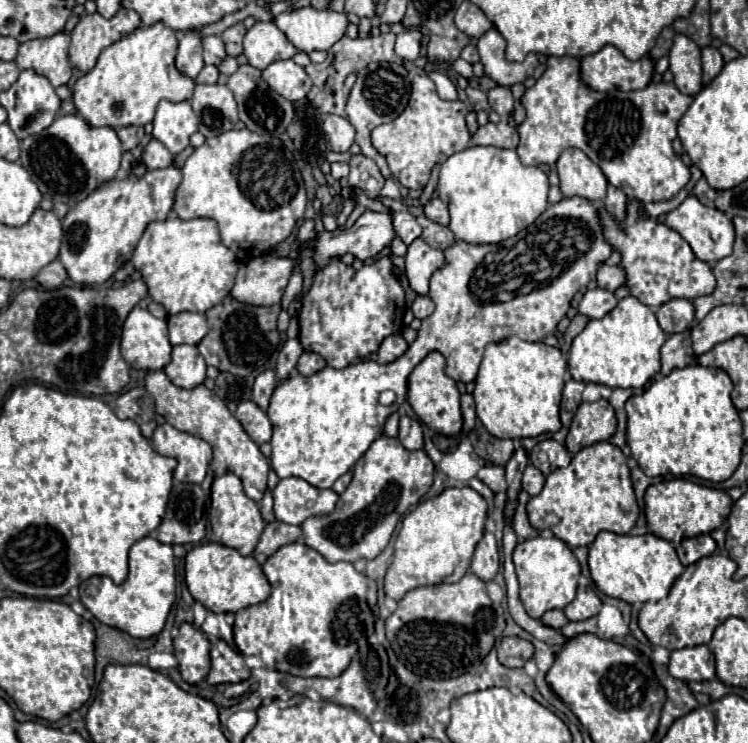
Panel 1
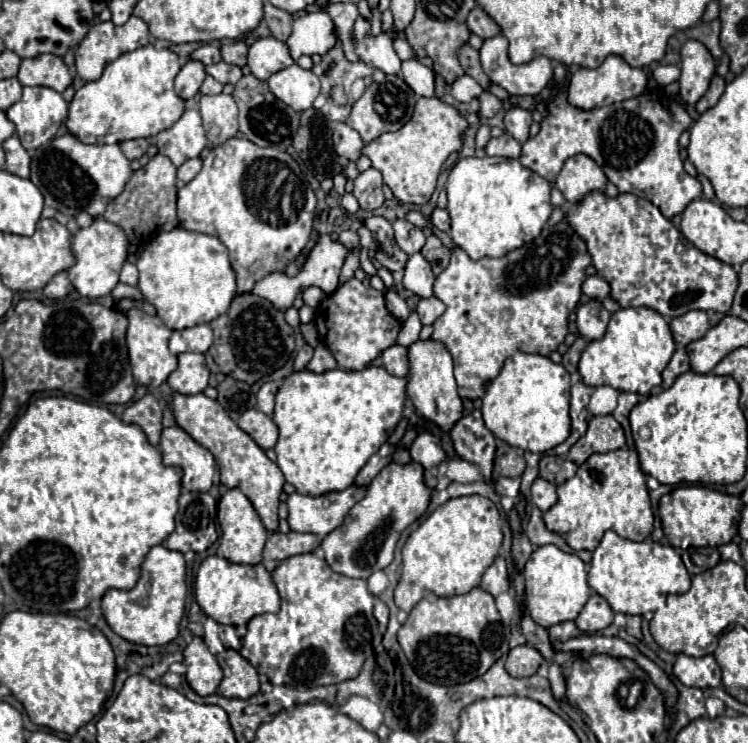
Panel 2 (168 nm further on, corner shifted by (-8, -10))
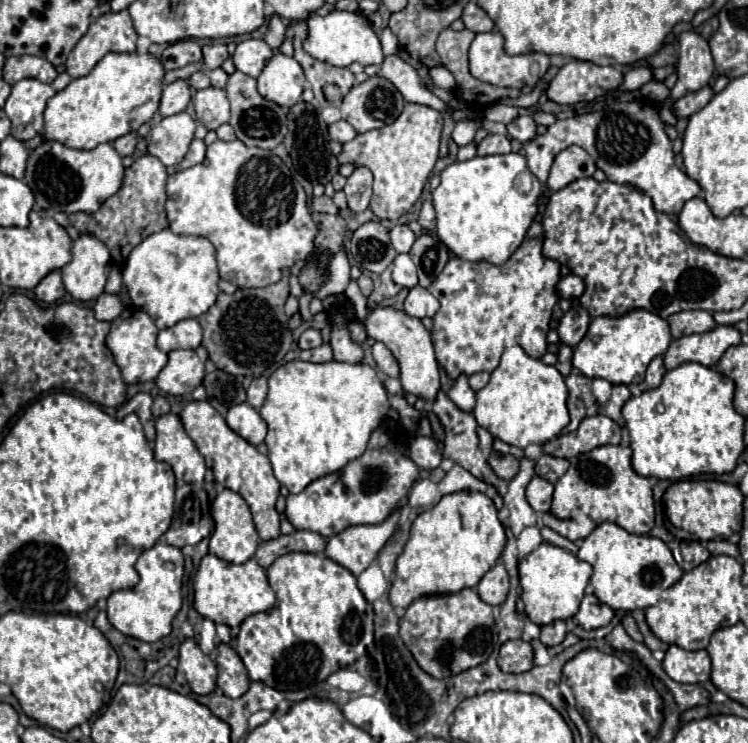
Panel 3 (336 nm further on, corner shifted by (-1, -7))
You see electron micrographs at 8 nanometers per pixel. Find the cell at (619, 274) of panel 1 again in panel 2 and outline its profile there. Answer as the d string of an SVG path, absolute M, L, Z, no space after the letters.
M595 275L595 277L587 277L585 283L583 283L583 287L581 287L581 291L583 291L587 297L591 297L591 299L599 299L599 301L603 301L603 299L607 299L607 297L611 295L611 287L609 287L609 283L607 283L605 279L601 279L599 275Z

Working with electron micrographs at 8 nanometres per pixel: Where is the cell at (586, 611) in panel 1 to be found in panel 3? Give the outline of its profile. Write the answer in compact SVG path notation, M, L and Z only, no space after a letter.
M586 594L582 598L580 610L574 616L574 624L582 626L584 630L596 630L600 626L606 626L614 616L614 610L606 604L602 604L594 594Z

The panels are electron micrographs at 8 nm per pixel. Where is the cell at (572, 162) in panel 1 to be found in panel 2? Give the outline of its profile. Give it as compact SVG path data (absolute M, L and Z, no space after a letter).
M575 155L567 159L555 181L555 187L563 193L569 203L579 203L581 199L585 199L585 195L593 191L605 193L605 185L605 173L587 155Z

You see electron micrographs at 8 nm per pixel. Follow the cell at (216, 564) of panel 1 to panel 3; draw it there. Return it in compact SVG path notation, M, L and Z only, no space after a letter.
M214 554L202 558L200 568L194 576L194 606L204 618L234 628L240 626L244 618L256 612L270 610L274 602L276 602L276 594L268 584L266 570L260 568L254 560L248 560L244 564L230 564Z

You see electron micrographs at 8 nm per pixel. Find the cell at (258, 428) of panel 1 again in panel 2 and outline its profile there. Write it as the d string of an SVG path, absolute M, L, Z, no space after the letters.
M249 409L245 411L237 425L247 433L251 435L251 439L261 447L261 449L271 449L275 447L277 443L277 437L279 437L279 431L277 431L277 425L273 423L273 419L257 409Z

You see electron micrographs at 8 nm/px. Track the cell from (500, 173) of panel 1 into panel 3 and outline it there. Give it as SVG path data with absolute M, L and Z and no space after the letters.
M520 152L484 158L476 156L446 166L440 178L440 186L432 192L438 238L462 260L504 264L526 238L542 192L542 184L526 166L526 158Z

